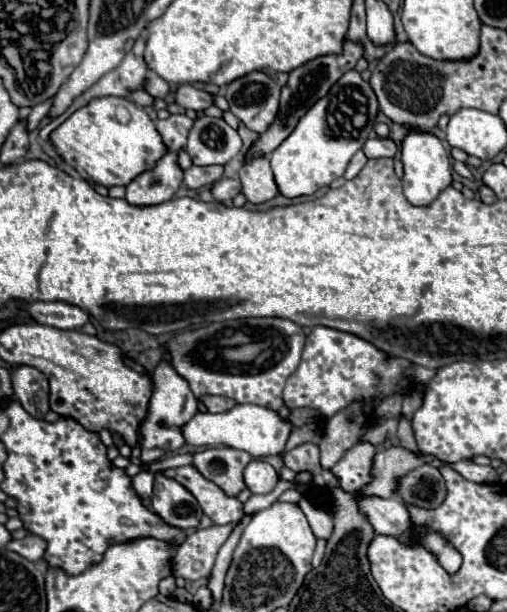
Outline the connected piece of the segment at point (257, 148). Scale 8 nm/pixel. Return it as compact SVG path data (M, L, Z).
M345 40L345 48L343 54L339 56L319 56L317 60L311 60L309 64L303 64L301 68L295 68L293 72L289 72L289 82L287 86L281 88L281 106L279 106L279 114L275 118L275 122L263 132L259 134L259 138L251 144L251 148L245 154L245 162L251 162L255 158L263 158L267 154L271 154L283 140L285 136L289 136L289 132L293 132L293 128L297 126L297 122L301 120L301 116L305 116L305 112L319 100L323 98L331 86L347 72L353 70L357 60L363 56L363 46L361 44L353 44L349 40Z

